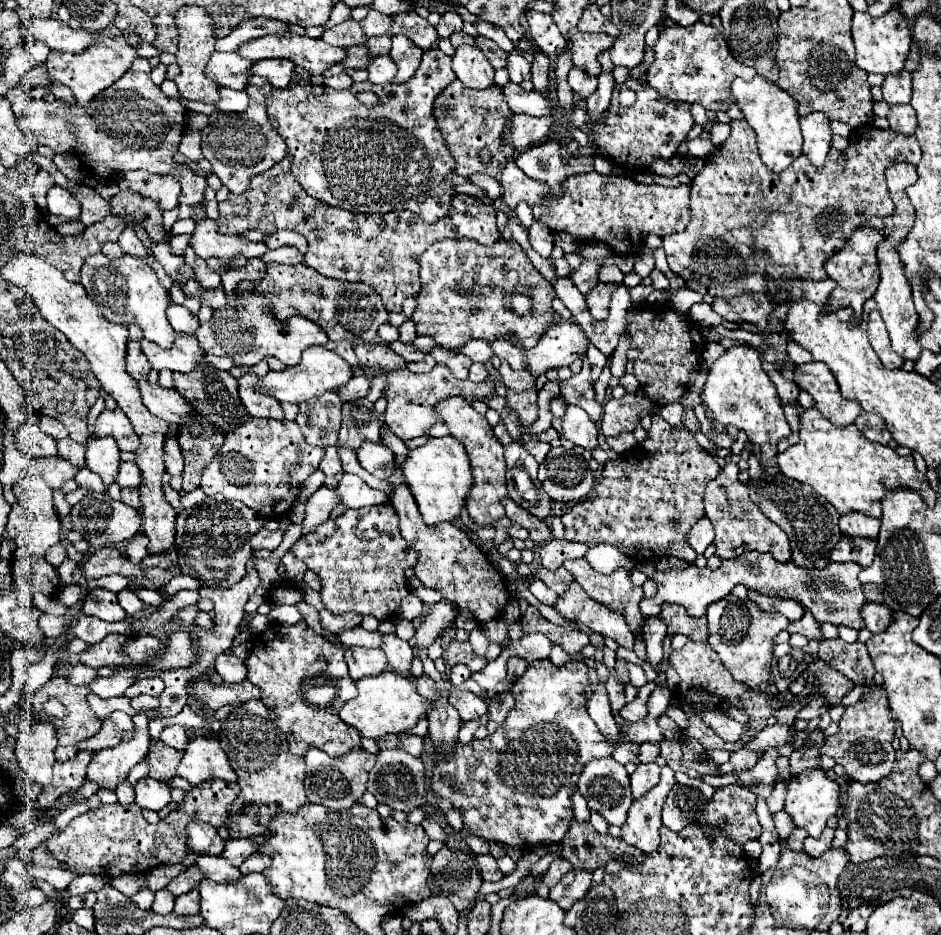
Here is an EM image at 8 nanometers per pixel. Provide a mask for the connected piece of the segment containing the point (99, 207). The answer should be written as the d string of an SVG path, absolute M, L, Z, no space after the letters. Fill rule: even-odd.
M76 185L74 187L74 195L82 207L82 213L80 213L80 223L84 227L96 223L96 221L102 221L108 213L110 213L110 205L106 199L102 199L94 187L88 187L88 185Z

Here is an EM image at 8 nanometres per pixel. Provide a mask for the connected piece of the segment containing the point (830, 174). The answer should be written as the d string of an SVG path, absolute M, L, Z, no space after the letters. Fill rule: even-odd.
M740 119L740 121L730 121L732 123L732 133L730 137L720 145L716 147L708 157L706 157L706 163L702 167L702 171L694 177L692 185L690 185L690 211L692 211L692 219L688 223L688 227L682 231L682 233L674 233L674 235L668 235L664 237L664 251L666 251L666 259L668 259L668 265L670 269L680 275L684 279L684 283L696 291L700 291L702 295L712 295L712 297L732 297L732 295L740 295L744 291L762 291L766 293L766 281L764 281L764 275L770 275L774 279L782 279L782 277L810 277L810 279L824 279L828 277L826 271L824 271L824 263L826 259L830 259L836 251L840 251L844 247L844 243L850 239L850 235L862 227L868 219L872 217L888 217L894 213L894 203L888 195L888 189L886 189L886 179L884 179L884 171L886 167L892 163L892 161L908 161L912 165L918 165L920 161L920 147L918 147L918 141L916 137L906 137L906 135L900 135L892 129L878 129L870 123L866 125L860 125L856 129L852 129L852 139L850 139L850 145L846 149L846 165L844 169L840 169L836 165L834 159L830 159L822 169L816 169L812 167L810 159L806 155L800 155L800 159L796 159L788 169L784 169L782 173L772 173L768 171L768 167L764 167L760 155L758 155L758 149L756 149L756 133L748 127L746 119Z

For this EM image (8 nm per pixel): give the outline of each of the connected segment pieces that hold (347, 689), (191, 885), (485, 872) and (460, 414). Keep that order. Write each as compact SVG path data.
M298 621L296 625L282 625L282 623L270 623L268 629L254 637L252 641L250 657L246 659L248 667L248 679L262 689L262 703L270 711L270 719L286 733L286 739L290 743L290 753L304 755L308 747L318 747L330 757L346 755L350 749L360 747L360 733L338 719L340 707L356 695L356 683L348 675L348 665L344 663L344 645L336 645L324 635L316 633L312 627L308 627L306 621Z
M190 865L186 871L182 871L178 877L174 877L168 885L168 889L178 897L178 895L184 895L186 891L192 891L192 889L198 889L200 881L204 879L204 873L200 871L198 865Z
M490 853L488 855L476 855L476 861L478 861L478 871L480 871L484 881L502 881L504 879L504 873L498 869L496 859Z
M464 397L444 399L442 403L436 405L436 413L448 425L450 435L464 443L466 453L470 457L470 465L472 465L472 473L474 473L474 489L468 493L466 509L468 509L468 513L476 525L490 527L498 519L504 517L502 499L508 495L508 485L506 485L506 477L504 477L506 475L506 463L504 463L504 455L502 455L502 443L494 437L488 421L482 415L478 415L474 411L474 407Z

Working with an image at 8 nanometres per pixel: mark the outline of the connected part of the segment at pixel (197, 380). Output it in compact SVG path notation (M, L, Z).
M198 365L196 371L192 371L190 375L174 373L174 389L180 391L200 415L208 417L214 425L222 427L224 431L232 431L238 423L250 417L240 403L238 381L228 371L218 371L218 369L208 369L204 365Z

